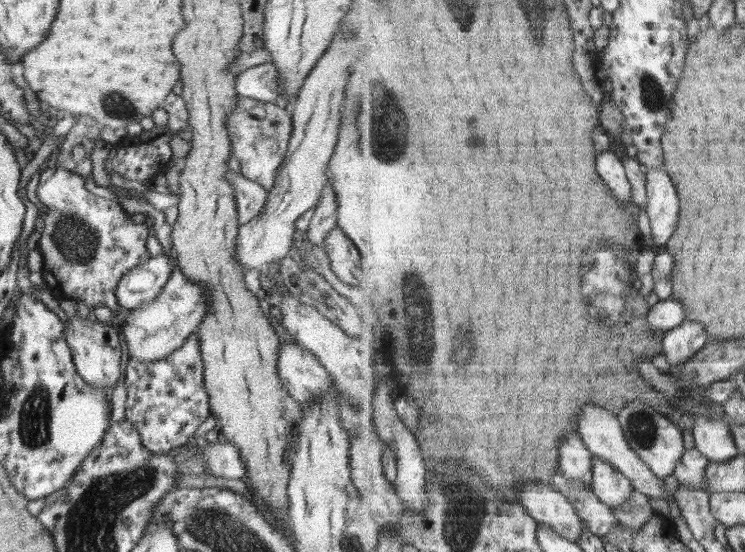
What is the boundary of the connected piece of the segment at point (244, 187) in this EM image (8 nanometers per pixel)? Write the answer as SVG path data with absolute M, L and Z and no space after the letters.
M226 171L226 180L232 184L239 216L239 225L246 224L256 217L266 205L265 188L240 173Z

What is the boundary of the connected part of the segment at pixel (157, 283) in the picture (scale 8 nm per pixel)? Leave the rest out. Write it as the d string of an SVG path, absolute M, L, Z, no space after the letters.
M162 248L162 252L155 258L150 258L145 264L136 266L129 272L126 272L125 276L120 280L118 287L116 287L116 300L118 300L118 304L122 308L131 311L137 306L152 302L160 294L162 287L168 282L172 273L172 264L164 256L164 248Z

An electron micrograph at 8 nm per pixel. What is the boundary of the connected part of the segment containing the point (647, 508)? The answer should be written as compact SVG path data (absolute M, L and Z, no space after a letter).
M638 489L626 505L614 507L614 513L627 528L637 532L656 514L654 506L650 502L650 497L650 495Z

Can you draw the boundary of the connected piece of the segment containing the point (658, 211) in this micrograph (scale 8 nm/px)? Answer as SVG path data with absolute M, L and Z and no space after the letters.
M654 167L648 171L650 201L647 211L651 217L655 242L668 245L680 224L682 198L670 172Z

